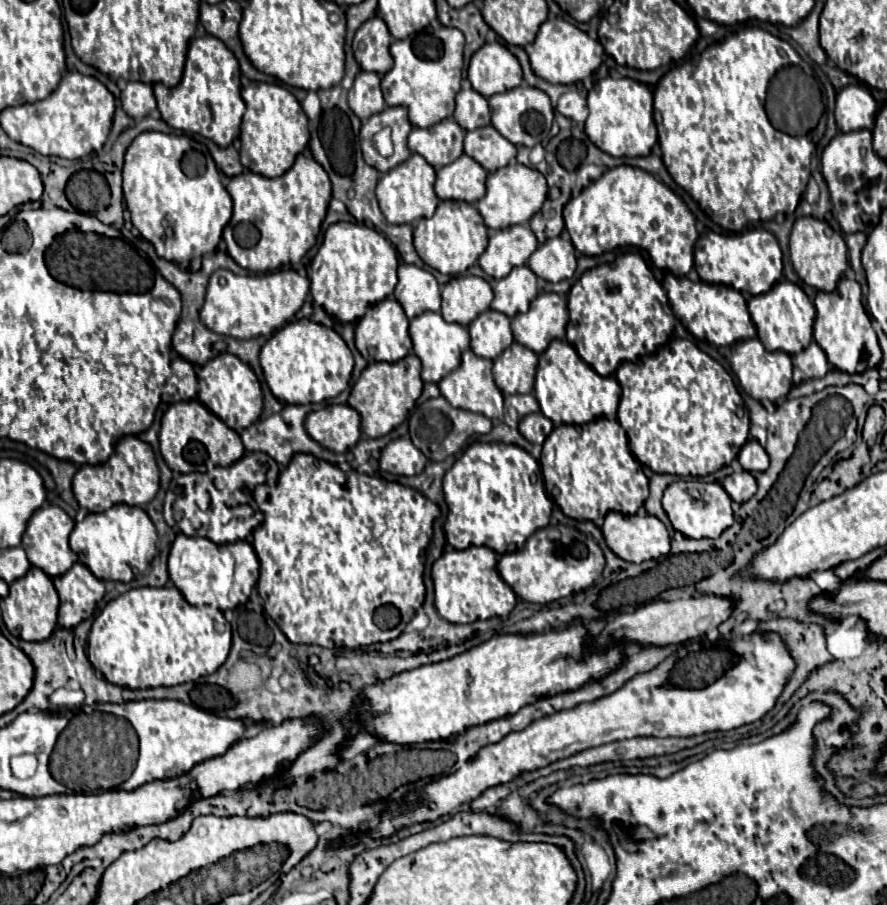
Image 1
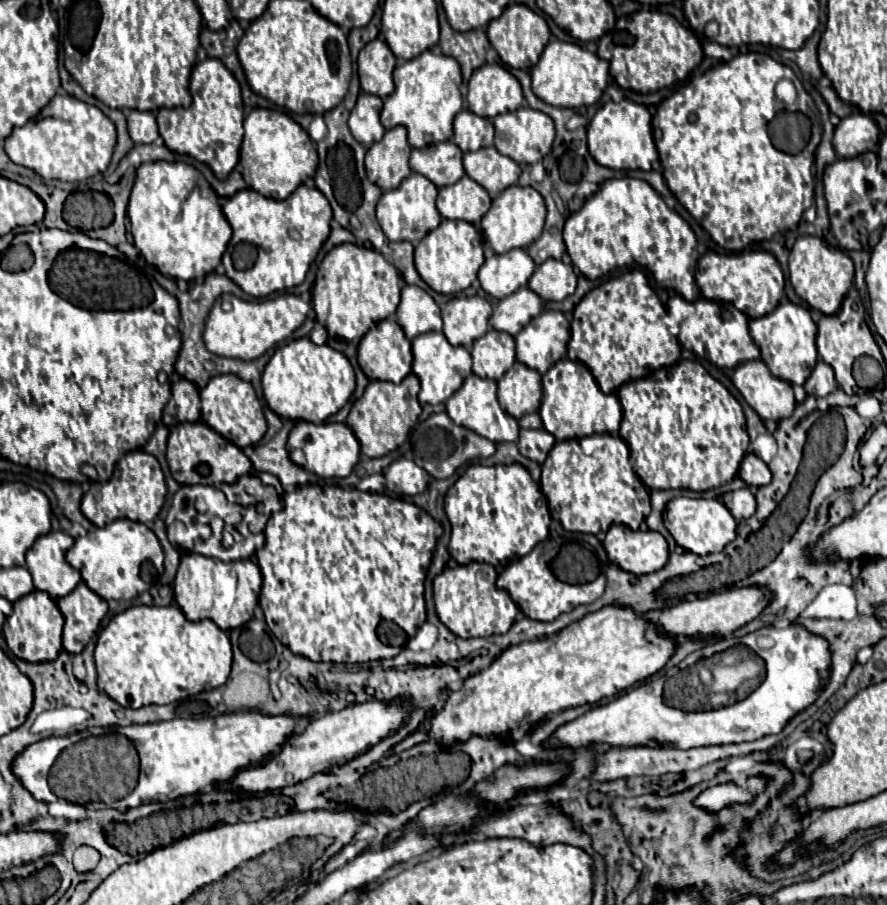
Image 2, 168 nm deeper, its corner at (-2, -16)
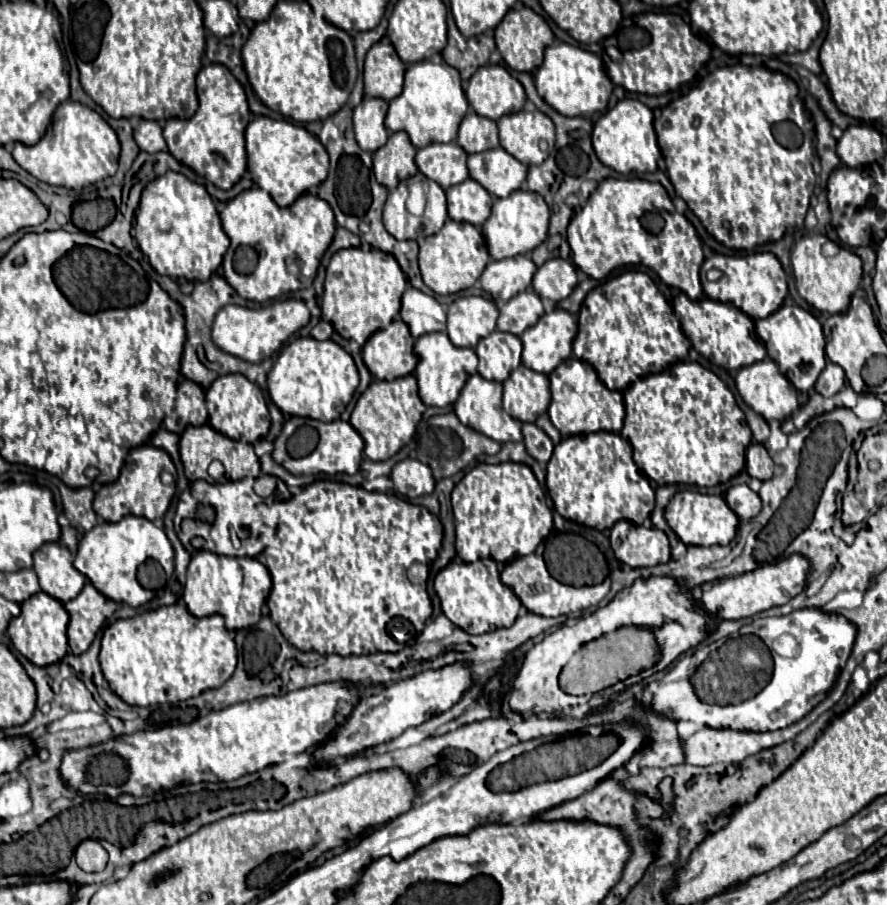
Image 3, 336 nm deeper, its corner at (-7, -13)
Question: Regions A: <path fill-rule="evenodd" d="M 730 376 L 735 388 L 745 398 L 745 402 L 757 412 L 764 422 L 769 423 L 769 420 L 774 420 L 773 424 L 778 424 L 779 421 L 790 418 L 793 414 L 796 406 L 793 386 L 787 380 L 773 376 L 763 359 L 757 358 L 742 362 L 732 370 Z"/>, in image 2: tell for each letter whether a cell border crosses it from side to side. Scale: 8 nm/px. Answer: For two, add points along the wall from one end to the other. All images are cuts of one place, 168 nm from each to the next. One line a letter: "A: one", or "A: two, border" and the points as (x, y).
A: one

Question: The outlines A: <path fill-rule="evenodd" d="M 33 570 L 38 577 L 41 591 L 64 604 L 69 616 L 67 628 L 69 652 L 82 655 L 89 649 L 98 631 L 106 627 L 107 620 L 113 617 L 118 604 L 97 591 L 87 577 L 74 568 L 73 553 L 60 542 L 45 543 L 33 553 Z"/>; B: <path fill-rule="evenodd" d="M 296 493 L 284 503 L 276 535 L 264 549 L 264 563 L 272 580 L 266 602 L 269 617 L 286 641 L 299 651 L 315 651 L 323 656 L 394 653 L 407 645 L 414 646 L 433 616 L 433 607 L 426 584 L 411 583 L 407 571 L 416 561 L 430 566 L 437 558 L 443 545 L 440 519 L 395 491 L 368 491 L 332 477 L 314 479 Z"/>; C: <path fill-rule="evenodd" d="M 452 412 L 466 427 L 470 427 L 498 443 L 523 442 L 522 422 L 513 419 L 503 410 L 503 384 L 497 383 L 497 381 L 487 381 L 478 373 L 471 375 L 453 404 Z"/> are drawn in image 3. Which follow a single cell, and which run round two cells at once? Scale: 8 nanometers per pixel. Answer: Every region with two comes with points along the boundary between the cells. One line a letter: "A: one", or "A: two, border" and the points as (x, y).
A: two, border (87, 580), (76, 596), (63, 603)
B: one
C: one

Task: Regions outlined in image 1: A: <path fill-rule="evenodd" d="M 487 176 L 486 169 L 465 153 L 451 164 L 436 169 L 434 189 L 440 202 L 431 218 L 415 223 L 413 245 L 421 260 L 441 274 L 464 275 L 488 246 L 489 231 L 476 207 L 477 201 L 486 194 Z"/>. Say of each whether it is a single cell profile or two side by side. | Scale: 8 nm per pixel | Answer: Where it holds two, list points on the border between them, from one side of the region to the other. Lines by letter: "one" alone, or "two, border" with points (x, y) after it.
A: two, border (440, 201), (443, 199), (456, 199), (475, 205)

